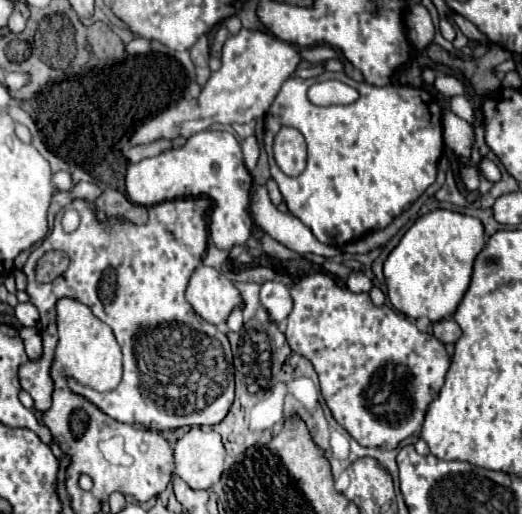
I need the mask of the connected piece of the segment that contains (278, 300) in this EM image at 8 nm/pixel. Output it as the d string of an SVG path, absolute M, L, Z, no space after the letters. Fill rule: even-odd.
M265 281L261 285L261 305L267 309L269 317L281 323L291 311L291 295L287 285L279 281Z

